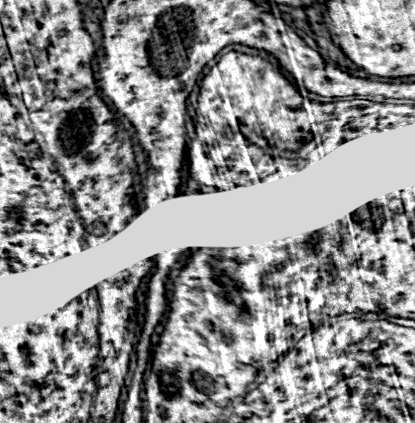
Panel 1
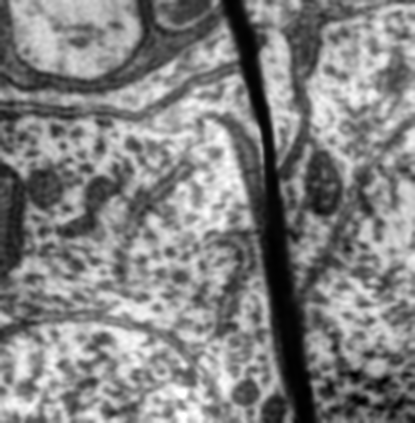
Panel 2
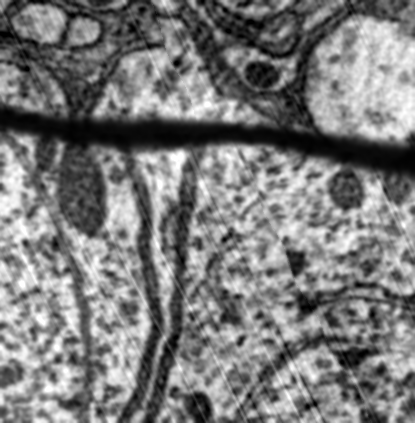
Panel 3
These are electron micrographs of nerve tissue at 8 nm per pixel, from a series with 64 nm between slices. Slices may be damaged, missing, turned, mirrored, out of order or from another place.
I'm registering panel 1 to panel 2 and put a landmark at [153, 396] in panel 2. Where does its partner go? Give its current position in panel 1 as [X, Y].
[307, 414]

